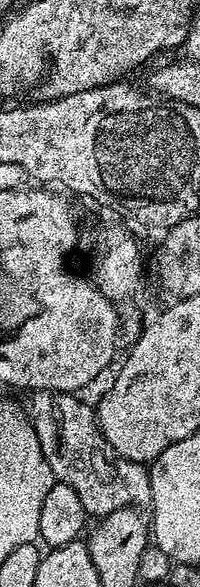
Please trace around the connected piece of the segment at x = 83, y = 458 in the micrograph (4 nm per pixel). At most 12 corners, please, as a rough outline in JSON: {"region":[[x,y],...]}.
{"region":[[24,403],[53,478],[89,515],[151,506],[149,470],[118,455],[96,410]]}

